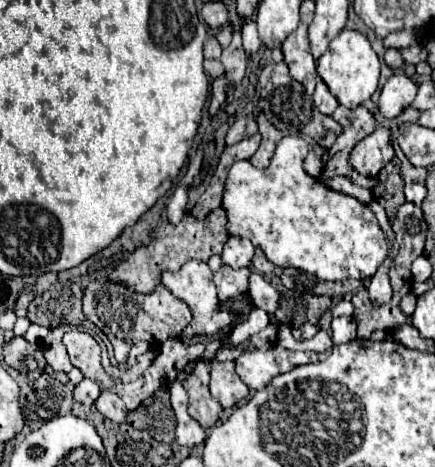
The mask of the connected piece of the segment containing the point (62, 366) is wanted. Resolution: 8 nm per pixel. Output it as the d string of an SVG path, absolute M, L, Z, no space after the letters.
M67 324L53 329L49 333L49 337L45 339L43 343L43 355L47 359L47 363L55 369L55 371L63 371L63 373L69 373L71 371L71 361L69 361L69 355L61 343L61 337L63 333L67 333L71 330L71 326Z

